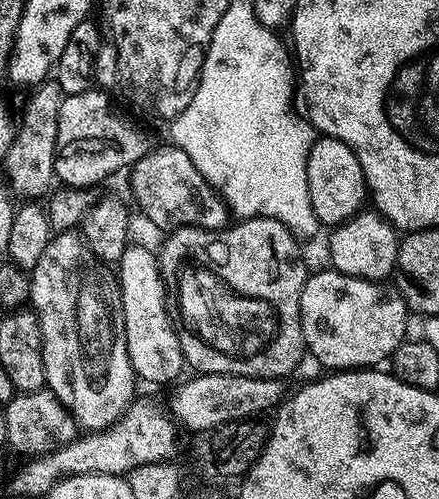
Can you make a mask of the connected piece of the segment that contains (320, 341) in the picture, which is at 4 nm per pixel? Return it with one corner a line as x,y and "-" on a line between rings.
325,267
322,273
310,272
301,292
301,340
308,356
310,353
329,371
367,369
380,366
380,361
388,362
393,352
406,340
405,328
409,325
411,310
396,288
389,286
388,289
387,286
380,281
338,273
332,267

